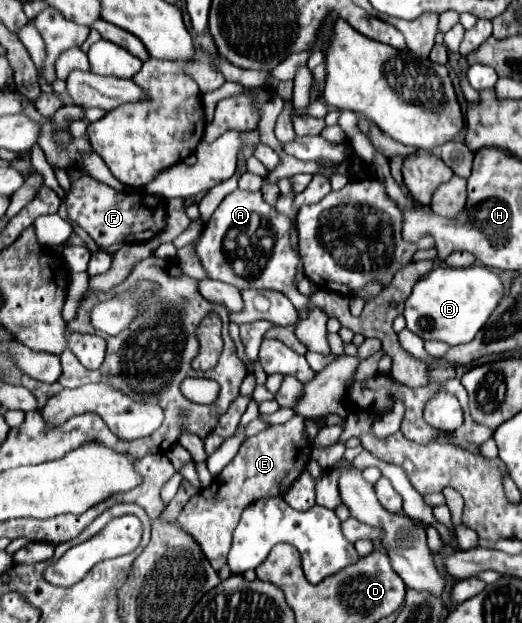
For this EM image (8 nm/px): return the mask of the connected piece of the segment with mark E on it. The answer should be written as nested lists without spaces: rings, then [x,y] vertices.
[[[296,415],[284,425],[272,425],[266,431],[248,437],[232,463],[222,469],[218,481],[214,479],[210,487],[202,489],[184,505],[178,515],[178,525],[184,529],[184,533],[190,533],[190,537],[200,545],[216,571],[226,565],[232,533],[240,521],[242,511],[252,501],[282,495],[306,469],[310,461],[310,449],[312,447],[304,435],[304,417]]]

